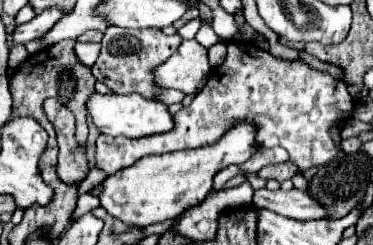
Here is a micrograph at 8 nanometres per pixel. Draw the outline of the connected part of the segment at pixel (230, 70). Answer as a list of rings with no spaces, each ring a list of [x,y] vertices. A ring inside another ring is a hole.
[[[231,43],[227,45],[227,59],[223,65],[213,69],[207,85],[195,95],[191,105],[183,107],[179,113],[173,115],[173,129],[169,133],[157,133],[153,137],[141,137],[141,139],[127,139],[127,137],[115,137],[111,143],[109,135],[99,135],[95,143],[95,161],[97,169],[111,175],[119,169],[125,169],[139,161],[145,155],[163,155],[179,149],[197,149],[217,143],[231,127],[237,123],[253,123],[255,127],[255,141],[259,147],[283,147],[289,153],[289,159],[299,167],[299,171],[307,171],[309,167],[317,167],[323,163],[329,163],[333,157],[341,153],[341,145],[333,143],[331,127],[339,125],[341,121],[347,121],[353,117],[355,99],[347,91],[347,85],[329,75],[327,71],[313,69],[303,61],[285,61],[277,59],[271,53],[251,45],[251,43]]]

